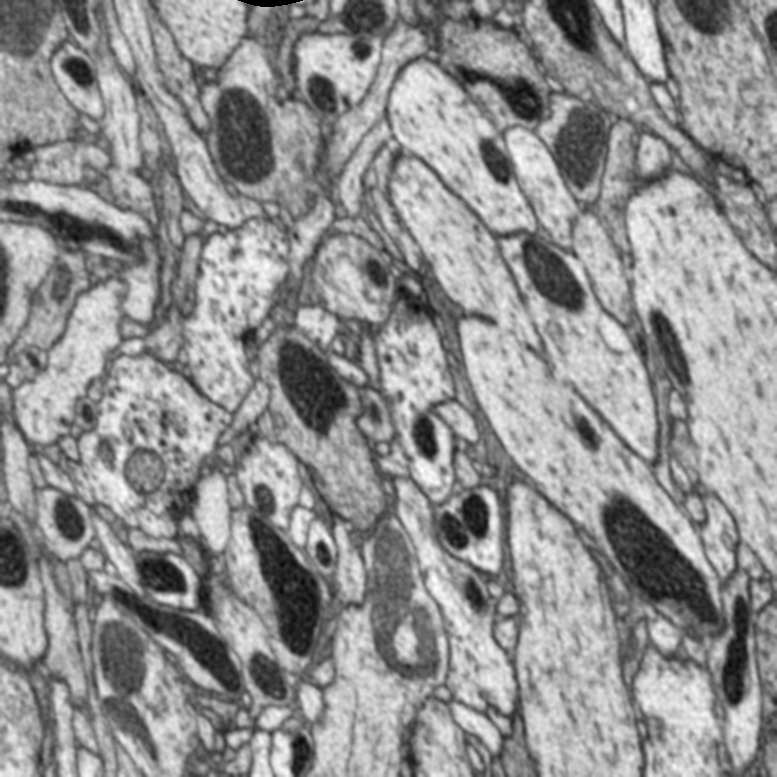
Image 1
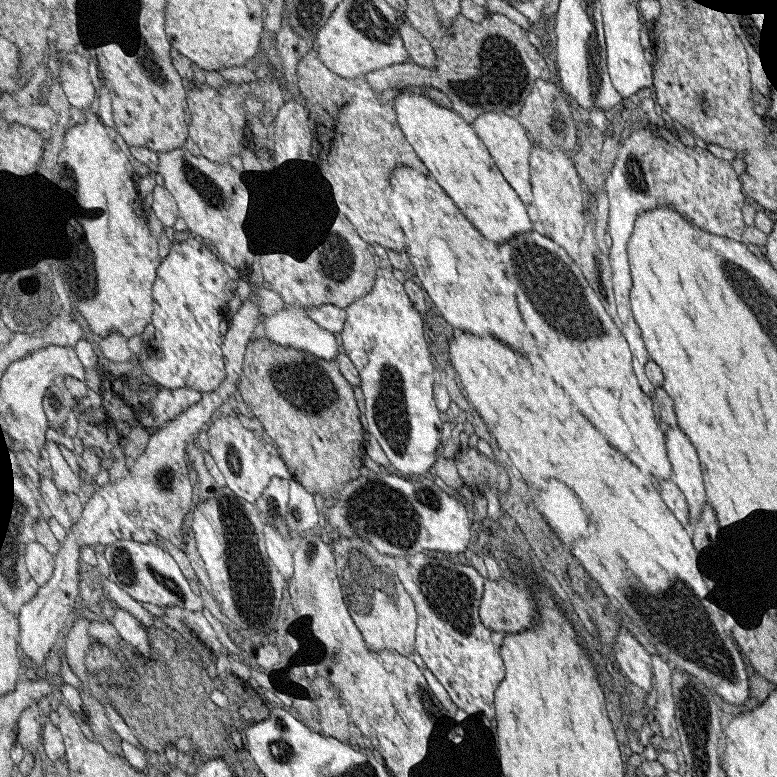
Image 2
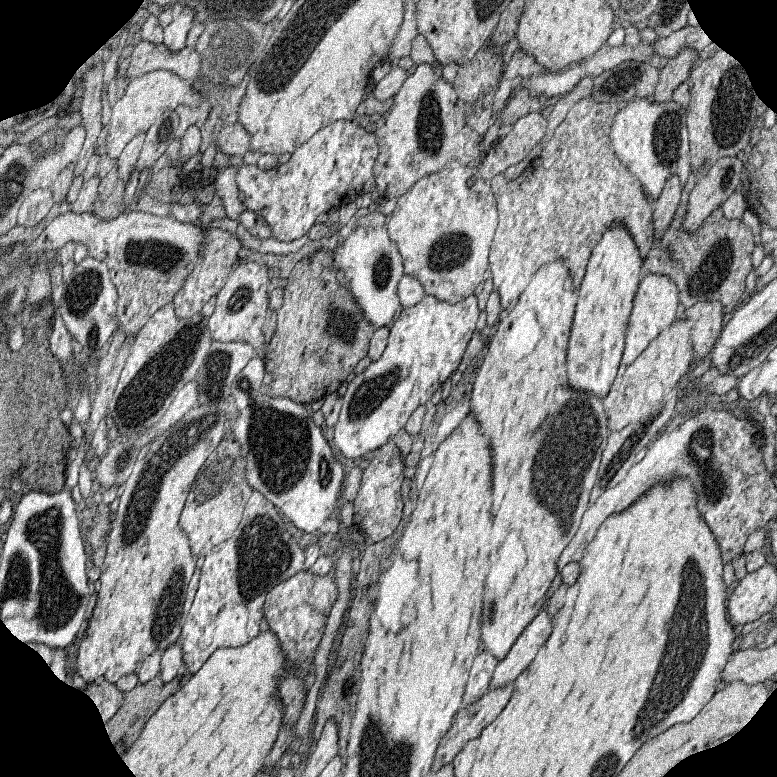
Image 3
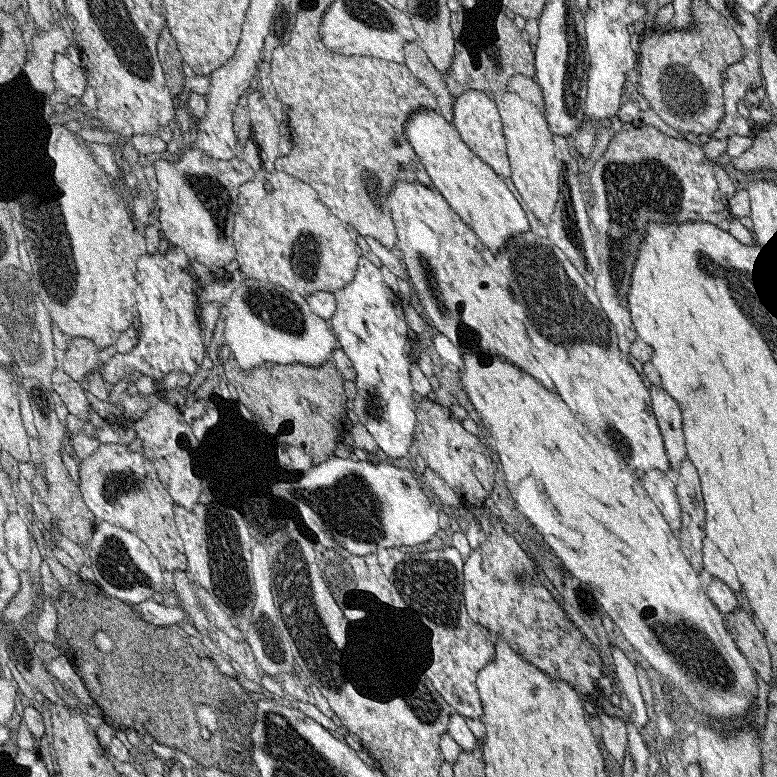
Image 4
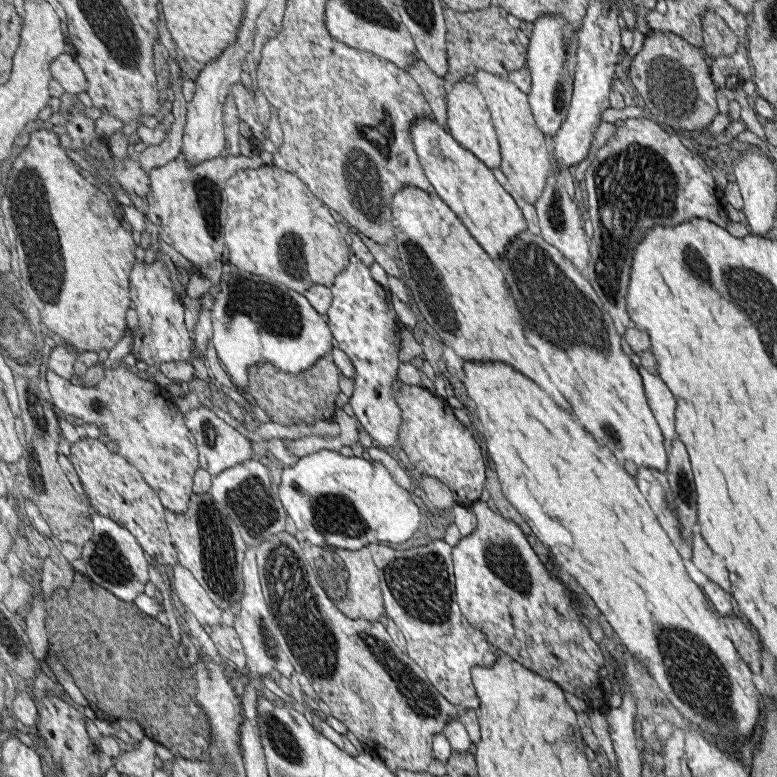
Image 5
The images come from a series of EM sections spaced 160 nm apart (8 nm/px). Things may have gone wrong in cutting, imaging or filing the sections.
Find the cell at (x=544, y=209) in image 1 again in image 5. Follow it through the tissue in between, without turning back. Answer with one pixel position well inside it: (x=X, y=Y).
(x=470, y=122)

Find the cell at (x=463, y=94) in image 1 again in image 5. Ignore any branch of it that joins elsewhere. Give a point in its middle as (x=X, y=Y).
(x=461, y=179)

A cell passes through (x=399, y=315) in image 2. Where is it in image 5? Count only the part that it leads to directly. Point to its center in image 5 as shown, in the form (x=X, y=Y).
(x=363, y=321)

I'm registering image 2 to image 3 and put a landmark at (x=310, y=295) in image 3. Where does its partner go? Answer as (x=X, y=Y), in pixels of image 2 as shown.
(x=266, y=391)

